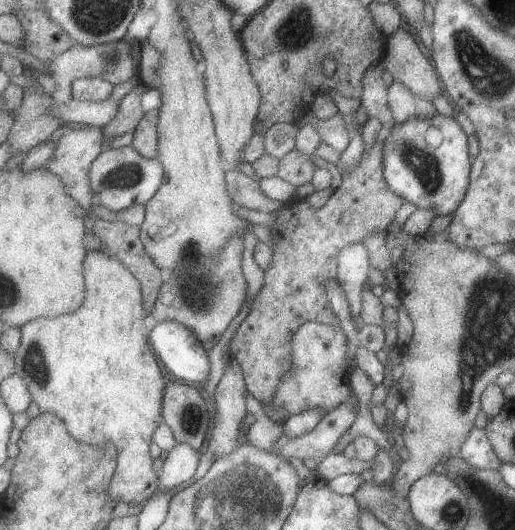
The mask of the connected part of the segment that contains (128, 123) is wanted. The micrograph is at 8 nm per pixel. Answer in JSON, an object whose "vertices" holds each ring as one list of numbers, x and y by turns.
{"vertices":[[143,82,121,101,121,108,116,119,103,127,106,131,106,138,116,138,137,129,138,124,147,114,142,97,150,88]]}

